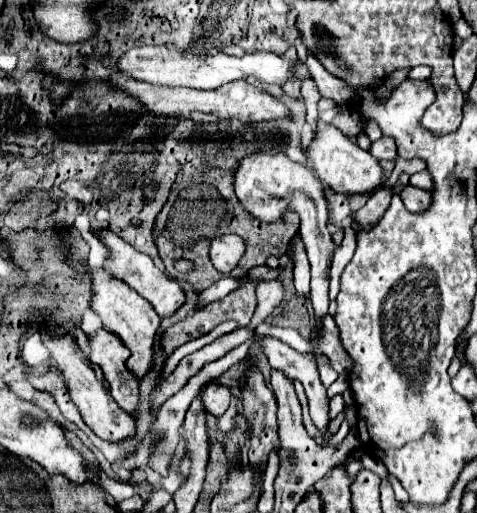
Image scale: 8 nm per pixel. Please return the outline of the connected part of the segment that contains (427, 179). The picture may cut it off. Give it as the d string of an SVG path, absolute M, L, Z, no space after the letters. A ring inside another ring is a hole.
M427 170L417 172L415 176L411 176L411 184L413 184L413 186L419 186L419 188L423 188L423 190L429 190L429 192L433 192L433 190L435 190L433 176L431 176Z

